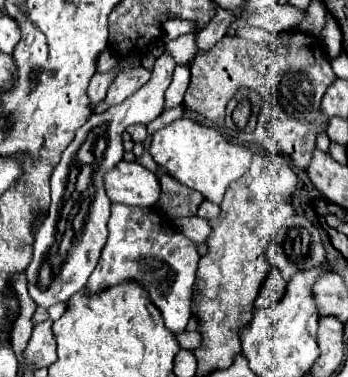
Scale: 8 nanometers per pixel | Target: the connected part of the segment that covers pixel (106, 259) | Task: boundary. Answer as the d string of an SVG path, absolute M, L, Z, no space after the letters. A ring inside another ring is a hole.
M112 204L112 216L108 220L108 240L90 276L90 292L104 290L120 284L122 280L136 280L148 288L152 302L162 312L166 328L174 334L186 330L192 318L194 280L200 252L196 242L178 232L166 218L154 208L132 208L126 204Z

